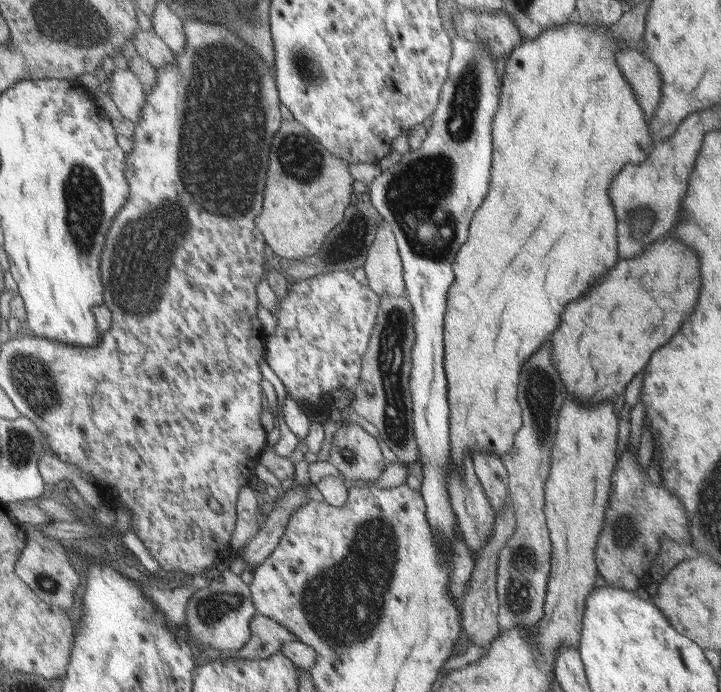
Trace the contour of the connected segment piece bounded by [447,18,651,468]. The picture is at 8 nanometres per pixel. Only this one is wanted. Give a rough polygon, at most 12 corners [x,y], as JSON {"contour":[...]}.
{"contour":[[607,30],[502,75],[447,300],[451,458],[509,456],[521,364],[617,262],[651,140]]}

